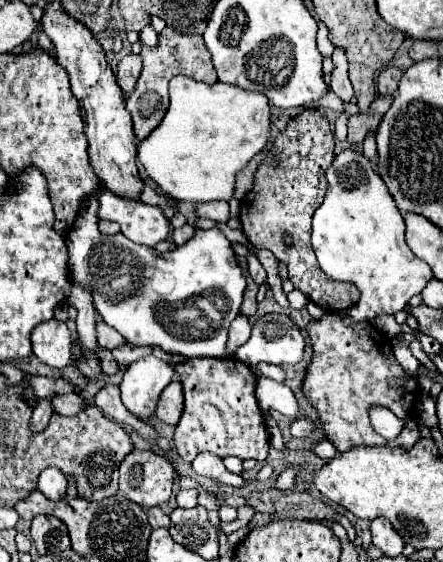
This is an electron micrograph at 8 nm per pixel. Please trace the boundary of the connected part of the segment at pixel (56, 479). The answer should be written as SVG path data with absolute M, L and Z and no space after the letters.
M47 468L39 474L39 490L43 492L43 496L47 496L49 500L59 500L65 496L67 490L67 480L65 474L57 468Z

